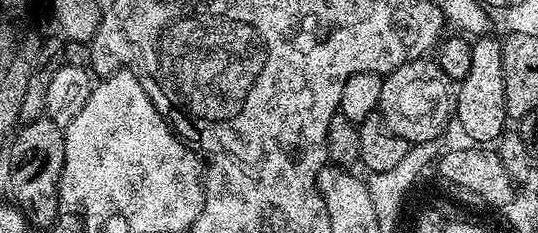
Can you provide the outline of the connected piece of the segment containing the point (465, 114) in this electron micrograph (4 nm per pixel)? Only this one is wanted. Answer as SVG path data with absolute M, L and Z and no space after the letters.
M484 34L472 43L472 65L469 74L458 81L454 119L475 146L491 146L503 136L509 117L505 110L505 74L503 73L503 41Z

